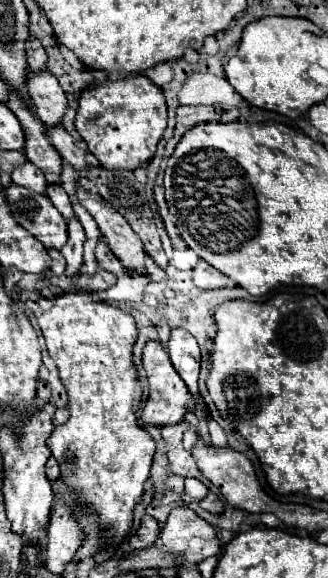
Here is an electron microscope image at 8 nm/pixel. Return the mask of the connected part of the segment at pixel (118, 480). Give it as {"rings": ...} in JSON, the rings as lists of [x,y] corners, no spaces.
{"rings":[[[69,290],[69,292],[61,292],[57,296],[53,296],[51,304],[47,304],[47,308],[43,312],[37,312],[37,322],[41,326],[41,332],[45,336],[45,344],[47,344],[47,350],[51,354],[51,358],[55,360],[57,368],[59,368],[59,376],[67,388],[67,394],[69,394],[69,420],[63,424],[63,426],[55,426],[51,438],[49,438],[49,448],[55,456],[55,460],[59,462],[59,468],[61,468],[61,480],[67,484],[67,486],[75,486],[75,492],[77,494],[83,494],[89,502],[91,502],[91,508],[97,512],[99,516],[99,522],[103,524],[105,532],[103,532],[103,542],[105,544],[113,544],[113,546],[119,546],[125,538],[125,534],[129,532],[131,524],[133,524],[133,508],[135,504],[141,500],[143,496],[143,488],[145,488],[145,482],[149,478],[149,468],[151,468],[151,462],[153,462],[153,454],[155,454],[155,440],[149,436],[149,432],[145,432],[139,422],[137,422],[137,412],[139,412],[139,404],[141,404],[141,386],[139,386],[139,378],[137,378],[137,370],[135,370],[135,362],[133,362],[133,346],[137,342],[137,326],[135,326],[135,320],[129,312],[121,310],[121,308],[115,308],[115,306],[109,306],[105,302],[101,302],[99,298],[95,296],[89,296],[85,294],[83,290]]]}

